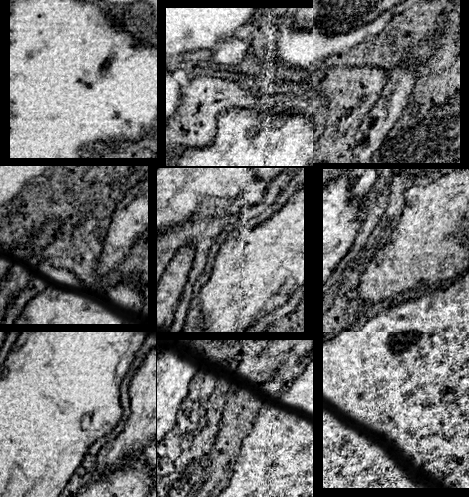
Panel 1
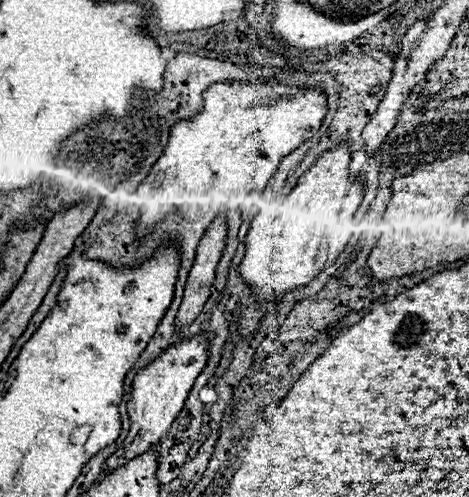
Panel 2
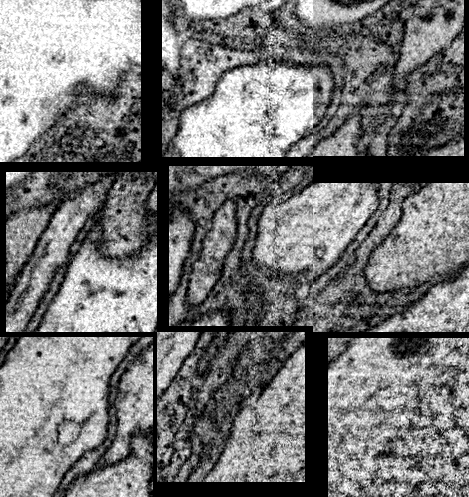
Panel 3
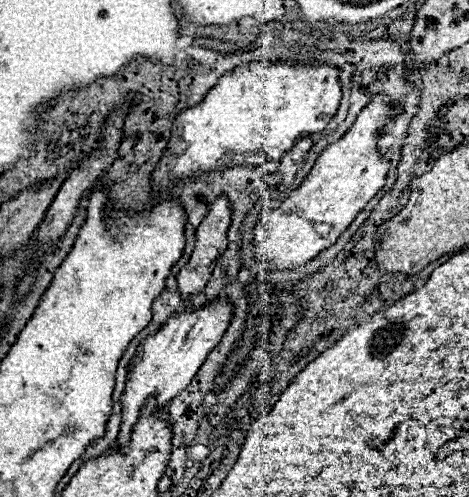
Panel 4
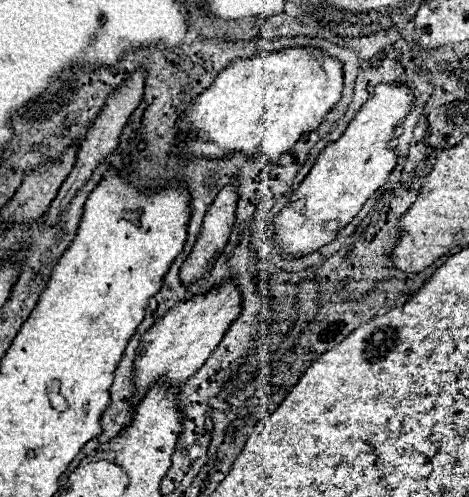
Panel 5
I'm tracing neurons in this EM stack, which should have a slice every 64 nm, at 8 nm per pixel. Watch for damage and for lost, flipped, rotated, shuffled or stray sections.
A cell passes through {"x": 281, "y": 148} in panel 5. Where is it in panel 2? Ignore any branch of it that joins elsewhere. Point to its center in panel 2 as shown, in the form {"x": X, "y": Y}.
{"x": 235, "y": 144}

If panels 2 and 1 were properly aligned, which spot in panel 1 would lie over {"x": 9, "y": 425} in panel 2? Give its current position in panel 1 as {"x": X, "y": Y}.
{"x": 9, "y": 410}

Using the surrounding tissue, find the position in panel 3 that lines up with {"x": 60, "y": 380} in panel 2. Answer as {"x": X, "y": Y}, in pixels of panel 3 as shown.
{"x": 48, "y": 384}

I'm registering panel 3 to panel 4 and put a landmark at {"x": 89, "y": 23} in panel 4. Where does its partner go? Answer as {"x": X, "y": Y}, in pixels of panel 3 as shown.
{"x": 74, "y": 19}

